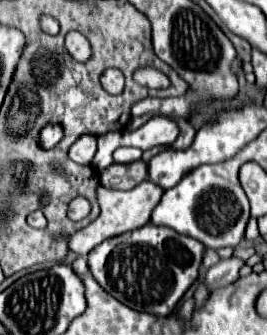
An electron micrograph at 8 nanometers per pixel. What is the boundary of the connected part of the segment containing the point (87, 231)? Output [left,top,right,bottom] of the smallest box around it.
[67,181,163,255]

